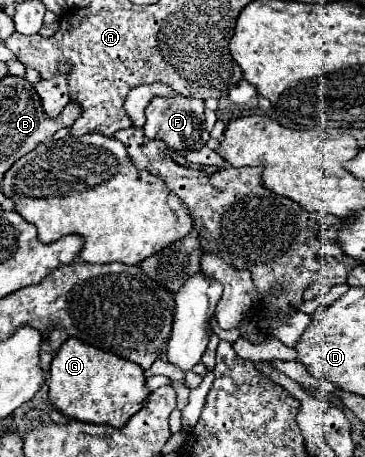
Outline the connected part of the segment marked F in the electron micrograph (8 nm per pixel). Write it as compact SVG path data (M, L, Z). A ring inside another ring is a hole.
M175 94L171 96L155 96L149 106L145 108L145 126L143 132L147 138L161 138L167 146L175 150L201 150L207 140L209 132L205 130L205 102L199 98L187 98Z

